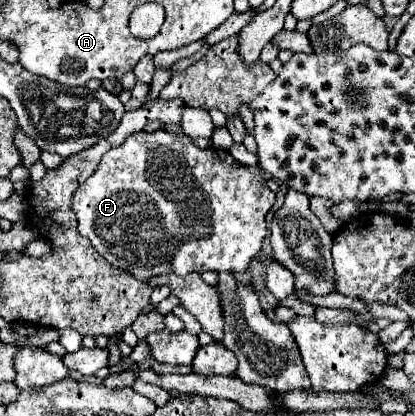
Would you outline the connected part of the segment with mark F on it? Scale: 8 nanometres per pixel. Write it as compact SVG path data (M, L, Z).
M159 130L159 132L153 132L153 134L147 134L147 132L135 132L133 136L129 136L121 146L105 152L101 164L97 166L97 170L93 172L93 176L89 176L89 180L85 180L73 194L71 198L71 206L73 206L73 212L77 214L77 230L81 236L85 236L93 248L109 262L113 264L115 268L121 268L121 270L127 270L131 272L137 280L143 280L147 282L151 276L159 276L159 274L177 274L177 276L185 276L189 272L207 272L207 270L213 270L213 272L223 272L223 270L229 270L229 272L243 272L249 262L259 254L261 250L261 244L263 244L263 238L267 234L267 226L265 226L265 216L267 212L273 208L275 204L275 194L263 184L263 180L267 180L267 174L261 172L259 166L243 166L239 164L237 160L231 158L231 154L227 150L219 150L219 148L207 148L207 150L201 150L197 146L193 146L191 138L185 136L185 134L173 134L173 132L167 132L167 130Z

